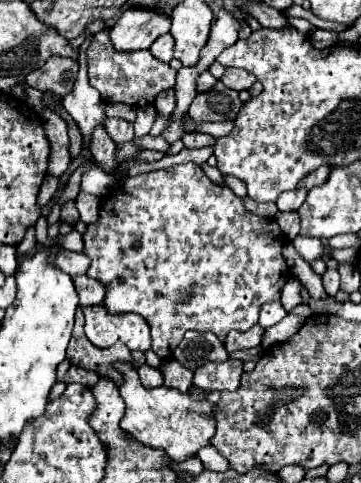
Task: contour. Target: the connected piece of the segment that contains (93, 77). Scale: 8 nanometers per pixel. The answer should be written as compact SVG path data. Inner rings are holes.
M108 30L94 34L90 46L86 48L86 54L88 54L90 86L94 86L102 94L102 98L110 104L122 102L128 106L144 108L148 104L154 104L156 96L172 88L176 80L176 70L172 70L166 62L160 62L154 56L150 56L148 50L146 52L114 52L114 48L110 48Z

